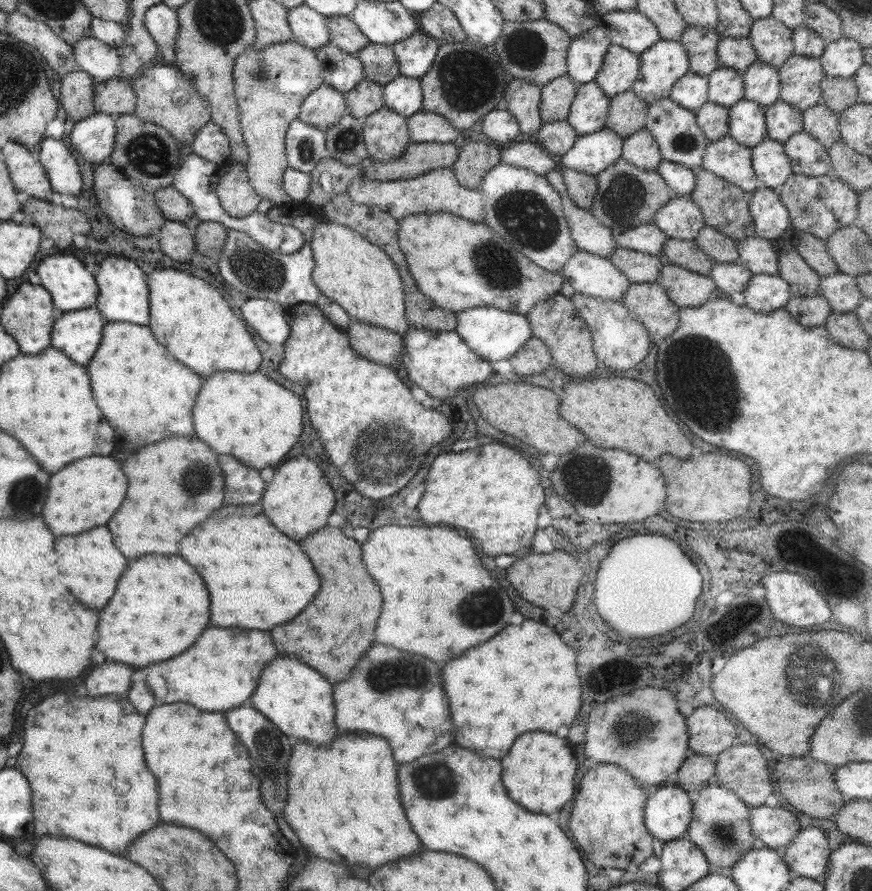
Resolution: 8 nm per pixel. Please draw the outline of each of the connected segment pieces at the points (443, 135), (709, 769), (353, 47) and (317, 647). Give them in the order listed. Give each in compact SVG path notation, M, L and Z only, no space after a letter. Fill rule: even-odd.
M422 110L406 118L411 143L453 143L459 130L442 116Z
M688 754L679 766L673 780L685 793L704 788L709 776L714 775L716 755Z
M330 16L327 18L326 24L329 44L335 45L343 52L356 55L358 51L370 43L349 17Z
M326 525L299 542L305 556L317 570L323 588L319 588L319 592L313 596L313 602L309 602L299 616L275 626L269 632L279 656L307 664L329 684L343 682L357 658L373 644L375 620L381 612L379 588L373 584L371 576L361 564L360 546L351 538L343 538L341 530Z

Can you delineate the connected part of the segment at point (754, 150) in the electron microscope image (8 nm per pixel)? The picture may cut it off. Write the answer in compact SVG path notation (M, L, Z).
M765 138L750 149L751 166L759 186L777 191L792 173L783 143Z

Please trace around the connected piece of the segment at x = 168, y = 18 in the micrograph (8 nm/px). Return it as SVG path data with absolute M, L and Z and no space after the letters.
M162 2L154 4L145 11L143 25L158 48L159 63L173 65L173 46L178 30L176 9L169 8Z

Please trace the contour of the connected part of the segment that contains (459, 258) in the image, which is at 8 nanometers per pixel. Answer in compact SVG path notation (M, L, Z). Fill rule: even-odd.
M419 213L397 220L398 246L419 292L445 312L493 307L526 315L532 306L559 292L563 277L533 264L484 222L472 223L451 213Z

